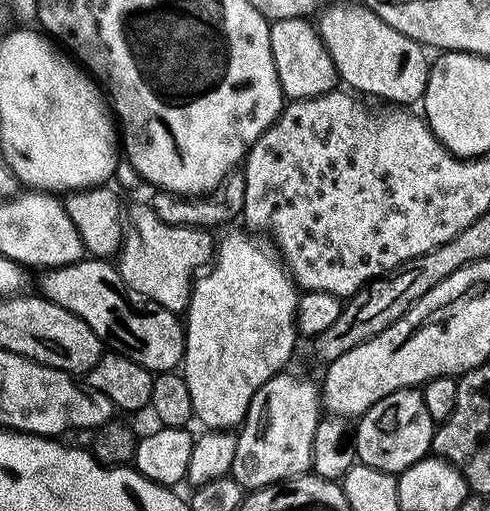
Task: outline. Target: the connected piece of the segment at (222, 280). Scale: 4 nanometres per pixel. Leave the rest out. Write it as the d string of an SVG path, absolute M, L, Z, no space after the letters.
M251 231L228 232L224 237L219 237L218 243L214 248L214 263L207 269L204 277L193 283L192 297L188 299L186 309L186 319L184 326L184 359L182 361L182 375L186 382L186 387L190 389L190 402L194 402L193 417L197 421L204 423L203 427L208 430L236 430L239 429L247 416L250 407L250 400L254 394L258 393L259 388L272 376L283 373L289 366L288 359L292 356L292 351L296 348L298 333L296 330L296 302L298 299L298 289L292 283L291 276L288 275L287 268L284 267L279 255L271 247L263 248L259 244L257 237Z

